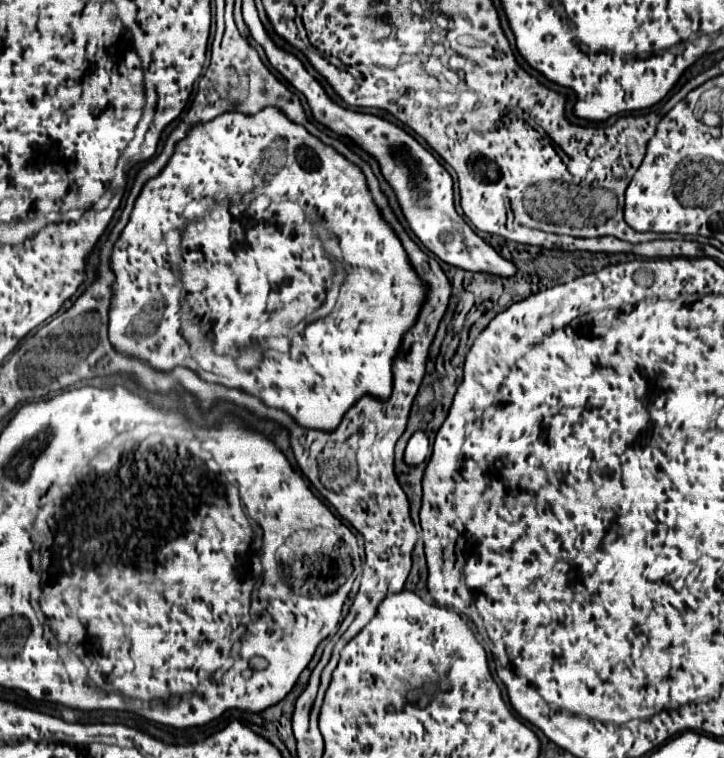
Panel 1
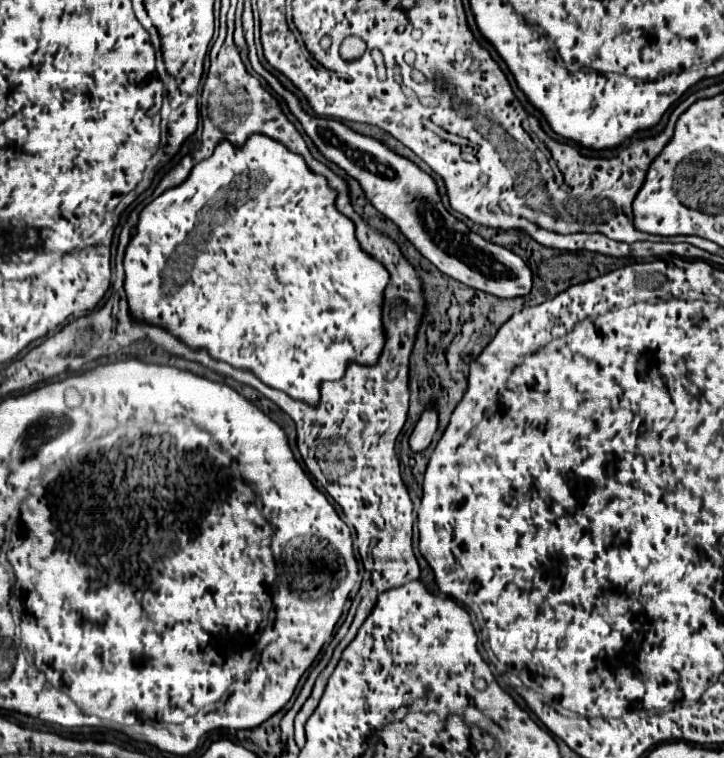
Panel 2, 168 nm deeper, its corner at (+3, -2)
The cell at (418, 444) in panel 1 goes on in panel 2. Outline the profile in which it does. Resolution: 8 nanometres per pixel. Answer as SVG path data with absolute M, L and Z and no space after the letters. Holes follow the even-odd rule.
M432 403L430 407L426 407L422 411L422 415L420 415L420 419L418 419L418 423L410 435L412 451L416 451L416 453L424 451L430 445L436 429L438 429L438 411L436 411L436 405Z

